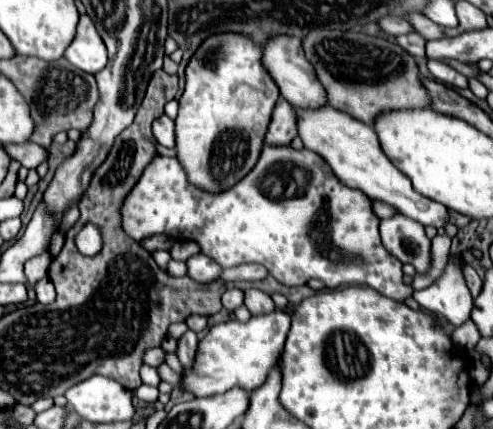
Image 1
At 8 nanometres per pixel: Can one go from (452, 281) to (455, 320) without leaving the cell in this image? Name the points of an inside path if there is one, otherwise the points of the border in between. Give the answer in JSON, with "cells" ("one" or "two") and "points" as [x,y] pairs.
{"cells":"one","points":[[449,301]]}

